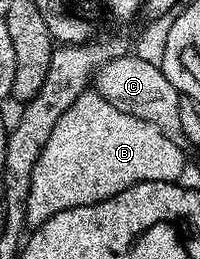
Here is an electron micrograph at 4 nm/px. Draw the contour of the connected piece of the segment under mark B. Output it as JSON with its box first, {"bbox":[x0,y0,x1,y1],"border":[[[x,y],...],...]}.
{"bbox":[24,90,184,229],"border":[[[86,90],[58,117],[58,125],[54,125],[54,133],[50,133],[50,141],[46,141],[30,173],[24,222],[35,229],[50,221],[54,213],[106,201],[139,183],[175,183],[184,171],[184,151],[180,146],[150,121],[130,117],[130,113],[114,109],[96,90]]]}

